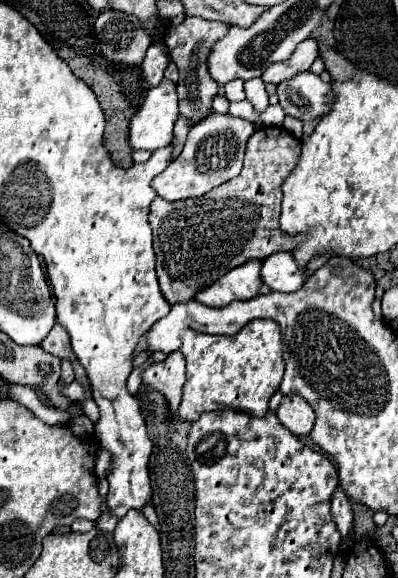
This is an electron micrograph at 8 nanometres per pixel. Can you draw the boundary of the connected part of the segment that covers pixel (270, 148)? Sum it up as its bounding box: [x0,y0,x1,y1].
[149,128,301,304]

